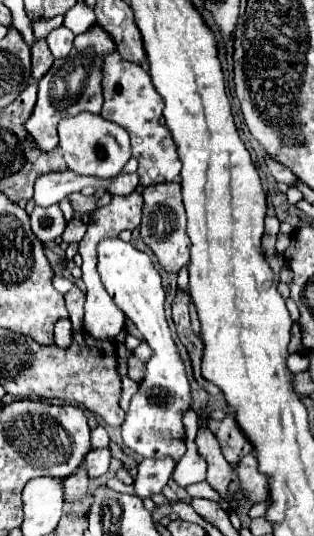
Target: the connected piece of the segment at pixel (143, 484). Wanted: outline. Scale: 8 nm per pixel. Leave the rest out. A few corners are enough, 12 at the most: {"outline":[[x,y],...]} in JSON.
{"outline":[[174,457],[144,459],[134,481],[138,497],[160,493]]}

